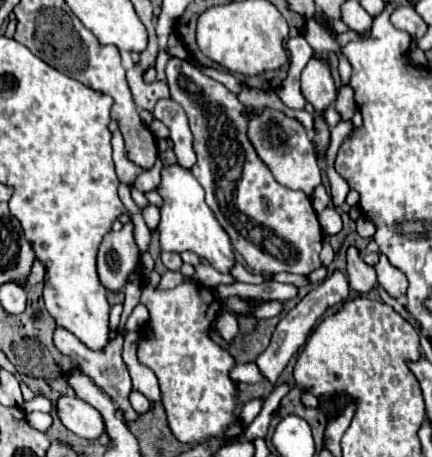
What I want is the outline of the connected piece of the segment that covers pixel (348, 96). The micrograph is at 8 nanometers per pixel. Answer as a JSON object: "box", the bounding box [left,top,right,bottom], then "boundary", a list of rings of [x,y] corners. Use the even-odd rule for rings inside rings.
{"box":[334,84,356,120],"boundary":[[[350,84],[338,88],[338,98],[336,98],[334,106],[336,106],[336,110],[340,112],[342,120],[350,120],[350,118],[354,116],[354,112],[356,112],[356,102],[354,102],[354,90],[350,88]]]}

